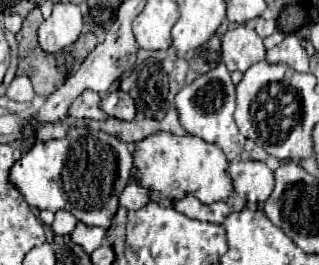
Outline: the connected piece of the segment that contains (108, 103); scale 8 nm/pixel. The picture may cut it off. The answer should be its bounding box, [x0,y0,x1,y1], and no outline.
[101,91,137,121]

